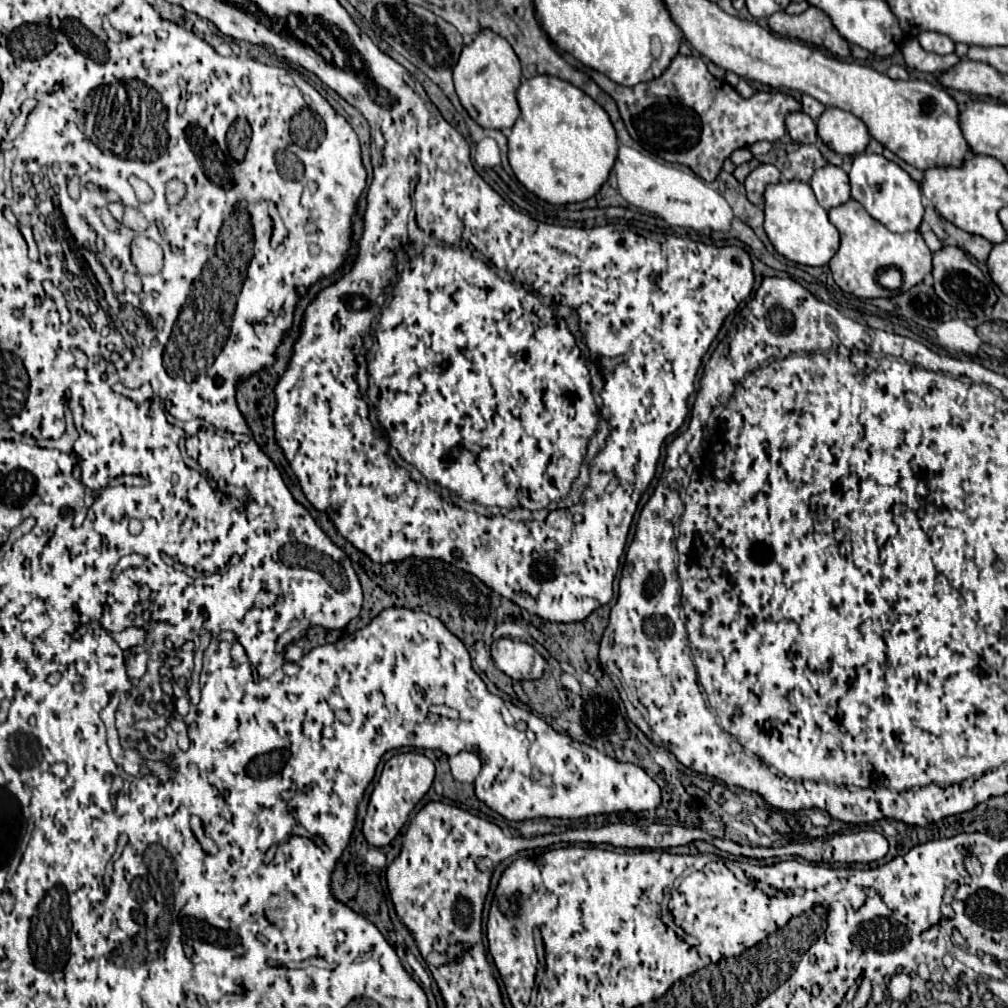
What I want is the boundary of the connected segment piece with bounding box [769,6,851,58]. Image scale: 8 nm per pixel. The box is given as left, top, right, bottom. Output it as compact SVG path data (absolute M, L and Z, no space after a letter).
M809 6L803 14L797 14L797 16L775 12L773 16L769 16L769 26L773 32L781 36L797 38L801 42L825 48L841 58L851 56L849 42L837 32L831 18L815 6Z

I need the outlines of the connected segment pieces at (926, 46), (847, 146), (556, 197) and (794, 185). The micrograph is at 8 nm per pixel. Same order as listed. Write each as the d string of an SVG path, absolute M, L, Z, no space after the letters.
M923 32L917 36L917 40L921 42L923 50L933 52L933 54L951 54L955 52L955 42L939 32Z
M827 108L817 120L819 138L837 154L861 154L869 144L867 126L841 108Z
M533 76L517 88L517 102L521 116L509 134L509 164L517 180L541 200L551 204L583 202L597 194L597 190L607 180L617 150L617 134L607 118L607 112L579 88L551 76Z
M779 182L765 190L765 232L775 250L805 266L825 266L839 250L839 230L829 222L807 182Z

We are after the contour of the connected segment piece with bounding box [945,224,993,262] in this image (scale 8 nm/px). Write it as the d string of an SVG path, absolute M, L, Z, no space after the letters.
M947 224L945 230L947 230L949 238L951 238L959 248L967 250L969 256L973 256L973 258L979 260L979 262L985 262L985 260L987 260L991 248L993 248L993 244L991 244L989 240L985 240L985 238L981 238L981 236L975 236L975 234L969 234L969 232L953 226L953 224Z

